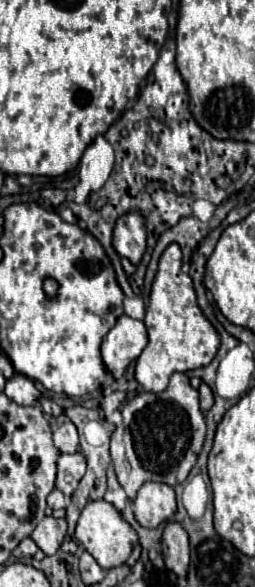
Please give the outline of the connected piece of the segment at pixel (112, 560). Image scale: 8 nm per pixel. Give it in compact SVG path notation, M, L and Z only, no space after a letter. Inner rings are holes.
M99 499L99 501L89 501L85 505L85 509L81 511L81 517L77 521L77 529L75 529L75 537L77 541L85 547L87 553L91 553L95 557L95 561L107 571L111 567L119 567L127 561L127 557L131 555L133 547L139 543L137 533L133 531L133 527L121 517L121 513L107 501Z

